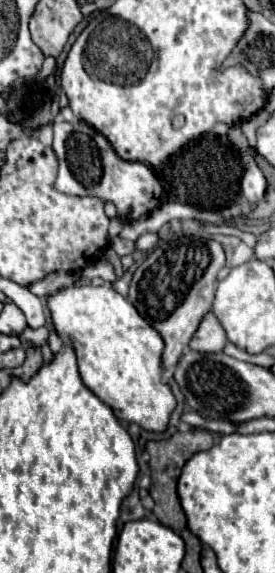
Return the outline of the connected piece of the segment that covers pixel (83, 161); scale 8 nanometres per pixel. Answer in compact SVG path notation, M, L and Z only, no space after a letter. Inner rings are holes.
M57 120L53 124L51 148L59 160L59 176L55 182L55 188L59 192L71 196L95 196L105 202L113 202L117 208L117 218L125 222L135 222L161 206L163 188L155 178L153 170L141 162L121 160L109 140L97 130L93 130L87 122Z

